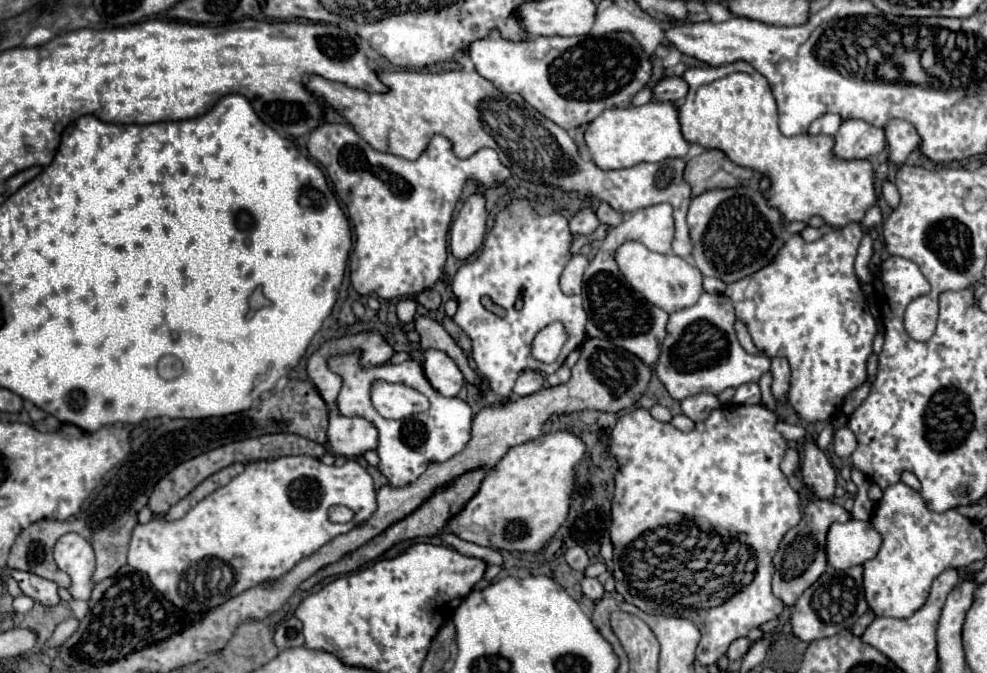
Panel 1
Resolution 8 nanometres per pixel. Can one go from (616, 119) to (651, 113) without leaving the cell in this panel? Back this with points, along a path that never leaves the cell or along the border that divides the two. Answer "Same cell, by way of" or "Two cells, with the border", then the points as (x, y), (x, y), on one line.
Same cell, by way of (633, 116)

